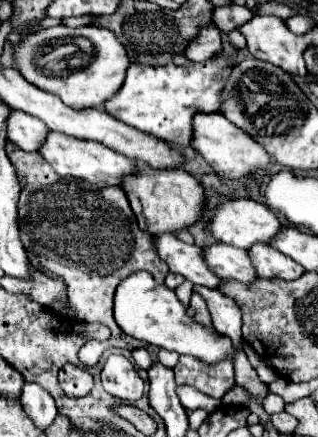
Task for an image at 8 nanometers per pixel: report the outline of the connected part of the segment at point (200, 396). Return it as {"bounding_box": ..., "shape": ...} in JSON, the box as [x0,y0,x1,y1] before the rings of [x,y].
{"bounding_box":[176,385,222,413],"shape":[[[178,385],[176,387],[176,393],[178,393],[178,399],[180,403],[188,409],[188,411],[194,411],[194,409],[206,409],[208,413],[216,411],[222,407],[222,401],[220,399],[214,399],[214,397],[208,397],[206,393],[200,393],[196,387],[192,385]]]}

